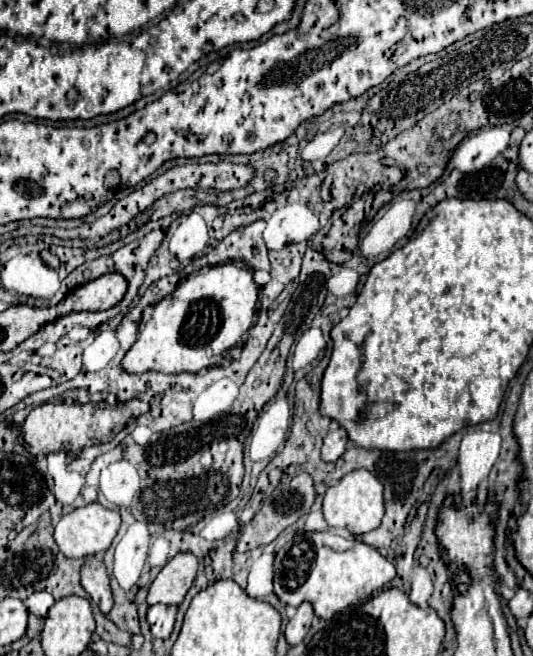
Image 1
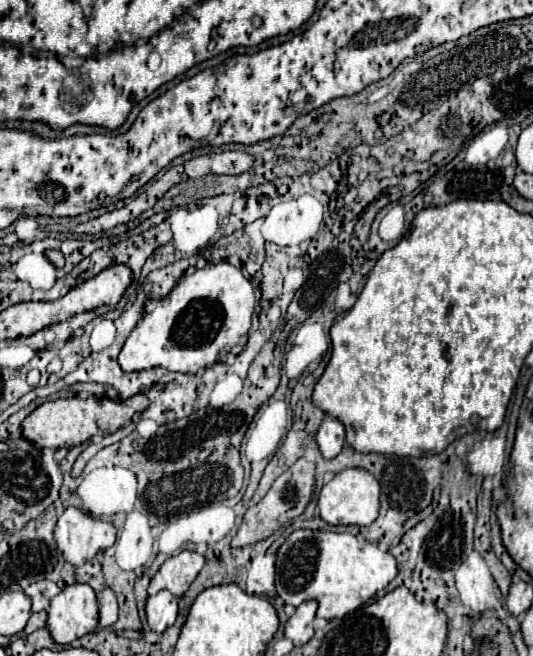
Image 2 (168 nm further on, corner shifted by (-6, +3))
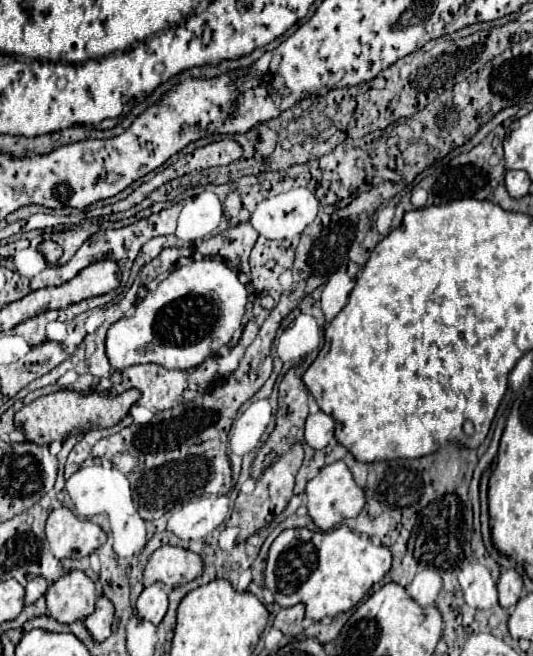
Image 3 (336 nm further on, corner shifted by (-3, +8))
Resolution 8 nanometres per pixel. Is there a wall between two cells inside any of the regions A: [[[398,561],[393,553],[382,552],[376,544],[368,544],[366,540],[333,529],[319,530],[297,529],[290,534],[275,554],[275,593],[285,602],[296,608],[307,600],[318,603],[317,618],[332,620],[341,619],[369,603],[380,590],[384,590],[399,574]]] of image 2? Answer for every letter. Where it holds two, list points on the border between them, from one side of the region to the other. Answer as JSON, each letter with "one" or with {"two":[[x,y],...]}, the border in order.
{"A":"one"}

